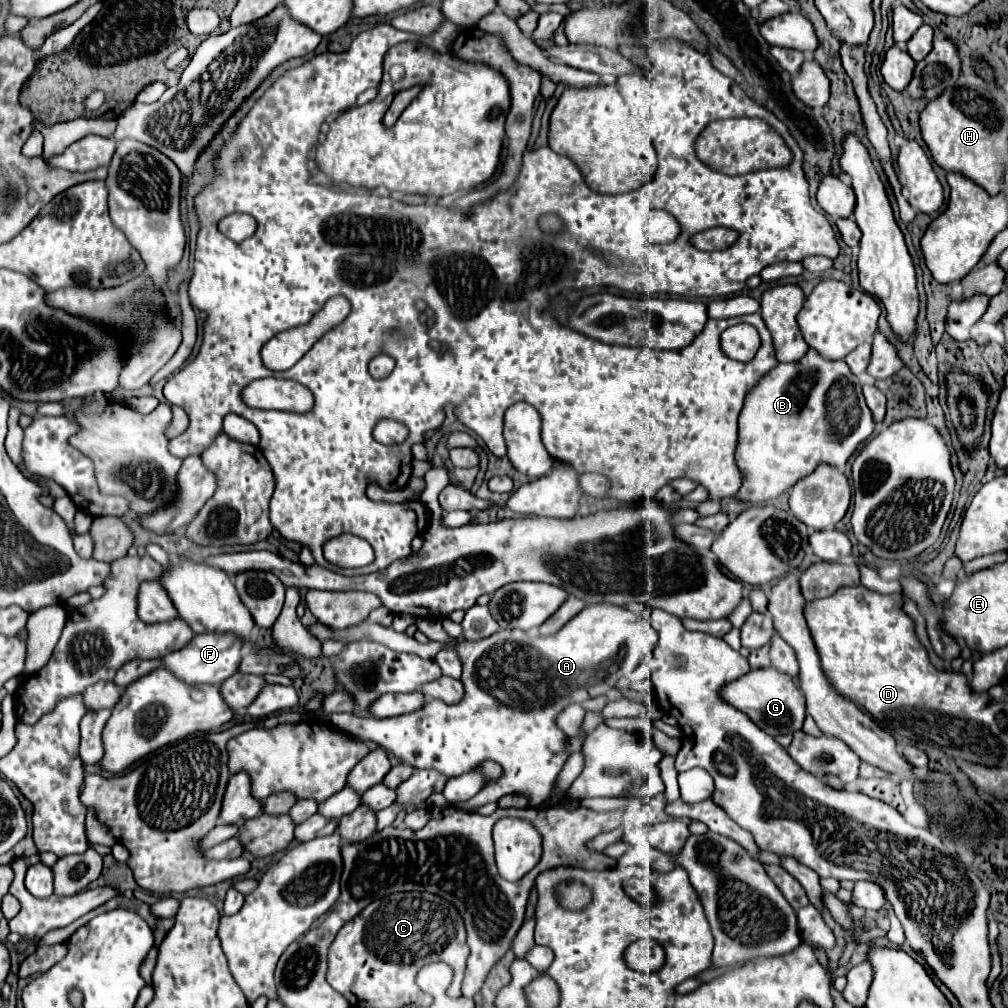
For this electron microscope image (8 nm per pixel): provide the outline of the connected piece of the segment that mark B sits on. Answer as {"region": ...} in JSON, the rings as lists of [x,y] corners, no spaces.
{"region":[[[809,348],[801,360],[779,364],[763,376],[745,400],[745,408],[739,416],[737,446],[737,464],[743,472],[743,486],[737,492],[737,500],[751,504],[769,502],[789,490],[799,478],[809,476],[819,462],[827,462],[843,470],[859,444],[873,434],[873,428],[875,422],[861,394],[861,384],[851,374],[845,360],[825,360],[819,352]]]}

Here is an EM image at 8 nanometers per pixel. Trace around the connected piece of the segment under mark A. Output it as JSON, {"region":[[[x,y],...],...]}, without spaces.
{"region":[[[593,604],[585,606],[553,636],[529,636],[521,630],[499,630],[479,642],[463,640],[457,646],[457,652],[463,660],[465,696],[459,704],[449,705],[449,712],[447,704],[427,700],[425,708],[405,716],[371,718],[365,714],[333,714],[321,718],[327,724],[333,724],[333,728],[341,728],[341,732],[349,732],[351,736],[389,748],[397,758],[417,770],[437,770],[447,778],[465,774],[483,760],[495,760],[503,766],[503,778],[481,790],[481,806],[497,802],[507,794],[523,794],[527,796],[529,806],[535,808],[553,794],[555,778],[567,760],[567,738],[557,728],[555,716],[569,704],[581,704],[589,698],[607,694],[615,688],[619,678],[627,676],[641,664],[655,644],[657,632],[649,624],[649,618],[637,616],[631,610],[613,604]]]}

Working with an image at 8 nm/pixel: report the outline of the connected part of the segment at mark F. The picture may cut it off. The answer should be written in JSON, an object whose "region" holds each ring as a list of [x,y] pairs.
{"region":[[[195,634],[193,640],[169,656],[161,658],[161,666],[169,668],[185,684],[221,684],[237,672],[241,662],[243,640],[233,634]]]}

